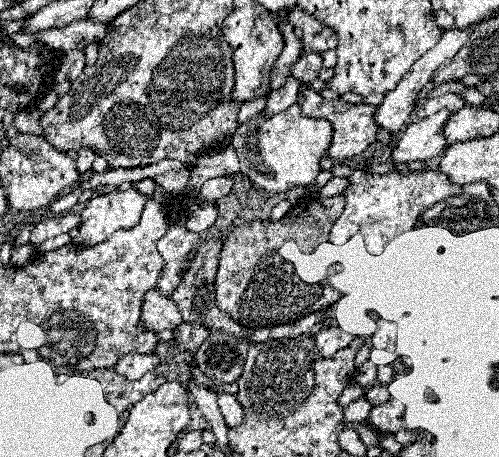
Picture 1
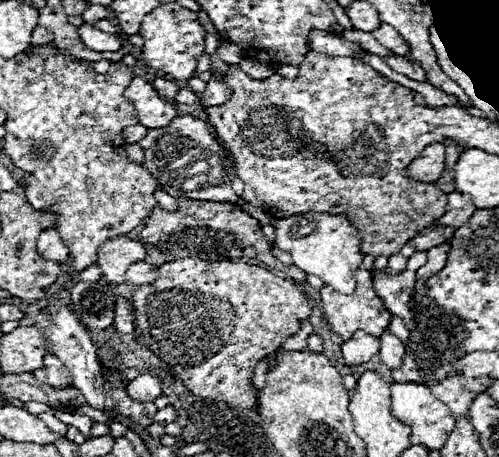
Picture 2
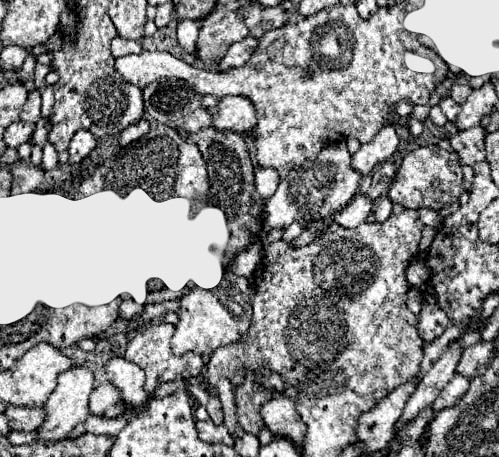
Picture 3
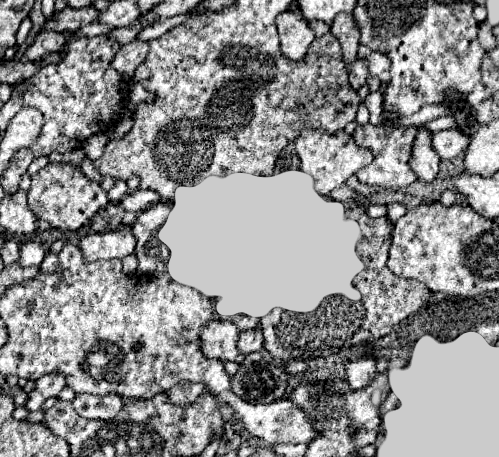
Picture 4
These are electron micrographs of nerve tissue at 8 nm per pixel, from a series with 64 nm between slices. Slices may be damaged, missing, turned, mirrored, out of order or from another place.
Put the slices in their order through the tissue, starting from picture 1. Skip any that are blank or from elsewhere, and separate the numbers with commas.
1, 3, 4, 2

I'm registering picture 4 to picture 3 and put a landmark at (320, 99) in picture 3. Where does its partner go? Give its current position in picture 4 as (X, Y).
(137, 318)

